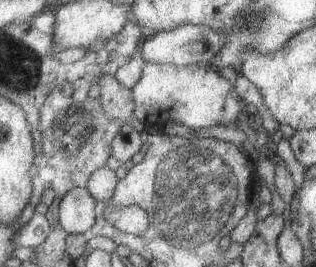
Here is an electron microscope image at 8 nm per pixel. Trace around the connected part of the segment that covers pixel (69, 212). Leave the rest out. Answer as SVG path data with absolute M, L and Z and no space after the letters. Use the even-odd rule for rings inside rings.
M71 188L64 194L58 208L60 226L67 234L88 230L95 221L95 200L87 188Z

